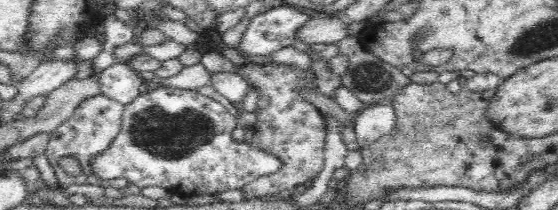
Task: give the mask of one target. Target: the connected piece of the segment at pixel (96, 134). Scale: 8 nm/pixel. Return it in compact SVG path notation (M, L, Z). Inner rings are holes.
M98 95L86 99L79 104L74 114L66 122L63 122L53 133L50 134L50 139L46 148L46 155L49 162L52 164L54 171L57 174L59 185L97 185L99 187L115 189L124 189L128 185L125 179L117 178L114 180L101 179L95 176L90 169L90 160L101 151L104 151L110 142L119 134L122 128L124 106L115 100L111 100L104 95ZM65 156L73 156L77 158L82 171L79 176L71 176L61 167L61 158Z

